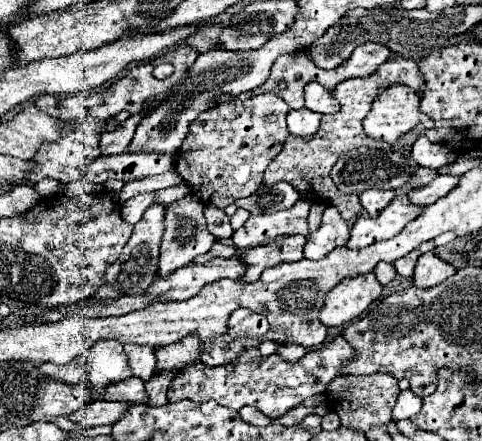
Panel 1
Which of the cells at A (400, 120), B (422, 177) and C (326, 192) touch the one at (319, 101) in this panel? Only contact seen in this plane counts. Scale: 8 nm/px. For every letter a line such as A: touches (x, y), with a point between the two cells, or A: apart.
A: apart
B: apart
C: touches (338, 105)

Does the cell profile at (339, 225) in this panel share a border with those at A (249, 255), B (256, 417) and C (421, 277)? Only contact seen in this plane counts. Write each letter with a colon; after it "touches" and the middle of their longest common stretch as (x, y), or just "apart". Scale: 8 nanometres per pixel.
A: touches (303, 248)
B: apart
C: apart

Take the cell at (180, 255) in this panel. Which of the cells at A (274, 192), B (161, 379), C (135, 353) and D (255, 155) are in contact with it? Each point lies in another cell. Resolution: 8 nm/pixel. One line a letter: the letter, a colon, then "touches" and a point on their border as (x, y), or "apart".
A: apart
B: apart
C: apart
D: touches (198, 198)

